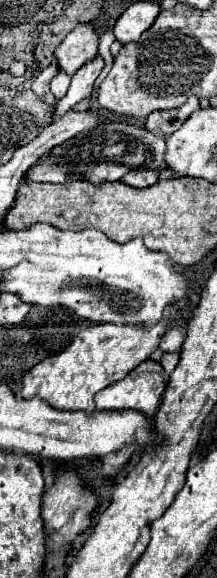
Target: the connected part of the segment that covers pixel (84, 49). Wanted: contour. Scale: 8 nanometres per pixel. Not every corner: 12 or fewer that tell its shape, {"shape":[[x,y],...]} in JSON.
{"shape":[[90,22],[78,24],[54,52],[72,76],[98,54],[100,38]]}

